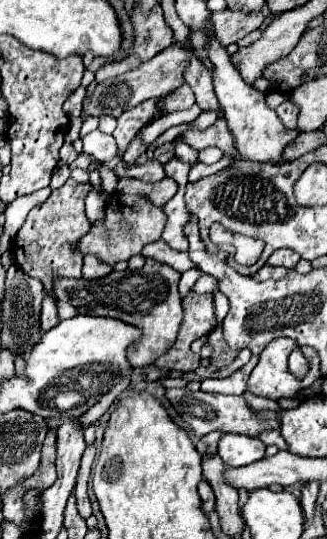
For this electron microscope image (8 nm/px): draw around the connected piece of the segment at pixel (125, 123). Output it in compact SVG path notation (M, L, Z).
M150 99L150 101L144 101L142 105L136 105L134 109L128 109L124 111L120 117L118 117L118 127L114 129L114 139L118 143L130 143L130 139L146 125L150 123L152 119L158 117L158 109L156 109L156 101L158 99Z

